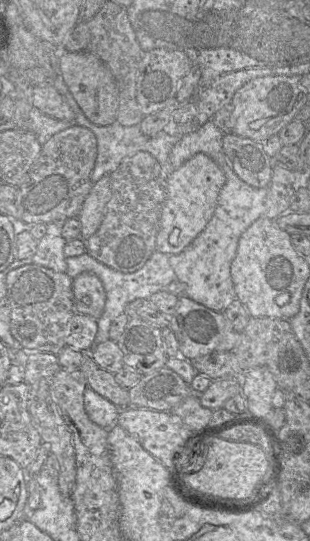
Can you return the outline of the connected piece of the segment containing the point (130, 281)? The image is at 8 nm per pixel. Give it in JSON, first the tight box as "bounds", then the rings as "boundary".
{"bounds":[66,250,178,346],"boundary":[[[154,250],[146,263],[137,271],[132,273],[123,273],[114,270],[90,256],[87,252],[80,256],[66,257],[67,271],[66,274],[74,279],[82,272],[91,272],[95,274],[103,284],[106,293],[104,311],[97,320],[97,334],[93,346],[107,341],[109,338],[109,329],[112,321],[120,314],[126,311],[126,307],[137,299],[149,299],[151,295],[165,290],[173,281],[178,280],[177,276],[169,263],[169,254],[161,253]]]}

